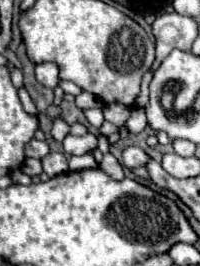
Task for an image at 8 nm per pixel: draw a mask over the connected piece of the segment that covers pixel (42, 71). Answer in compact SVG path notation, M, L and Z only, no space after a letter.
M43 63L43 65L35 65L35 77L41 85L53 89L59 83L59 69L55 63Z

